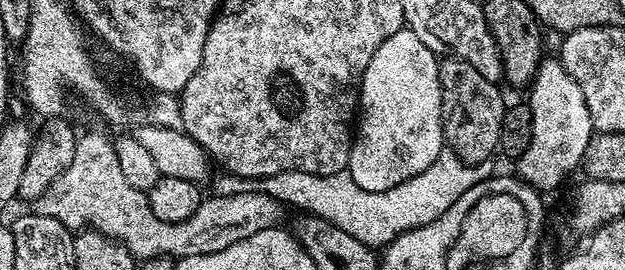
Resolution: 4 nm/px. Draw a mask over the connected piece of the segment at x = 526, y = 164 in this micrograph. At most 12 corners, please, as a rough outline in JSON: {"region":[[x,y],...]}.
{"region":[[542,60],[527,92],[533,134],[515,173],[557,189],[595,134],[579,83]]}

